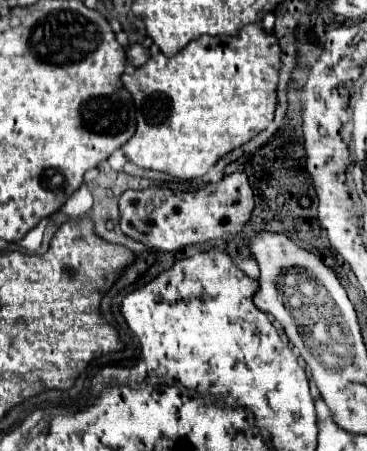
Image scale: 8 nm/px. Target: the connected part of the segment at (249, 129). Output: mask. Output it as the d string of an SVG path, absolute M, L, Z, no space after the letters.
M247 25L243 27L237 35L203 35L199 39L193 39L183 51L179 51L173 57L165 57L163 53L151 55L149 61L137 69L129 69L121 75L123 85L127 87L127 91L131 93L133 101L135 101L135 109L137 109L137 131L135 135L121 147L121 151L125 153L125 157L135 163L137 167L149 169L149 171L159 171L159 173L167 173L171 177L179 177L179 179L195 179L205 175L217 161L219 157L223 157L225 153L233 151L235 147L251 141L257 133L261 133L271 121L273 121L273 113L275 113L275 105L277 105L277 95L275 95L275 87L277 87L277 79L279 79L279 69L281 69L281 49L277 39L271 33L265 33L259 25Z

